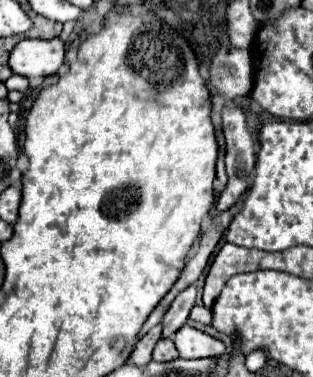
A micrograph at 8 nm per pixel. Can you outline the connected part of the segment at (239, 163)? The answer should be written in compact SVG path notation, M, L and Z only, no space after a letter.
M228 106L226 110L222 110L222 130L226 138L228 184L218 196L218 214L232 208L250 188L256 162L254 140L246 128L246 116L238 106Z

